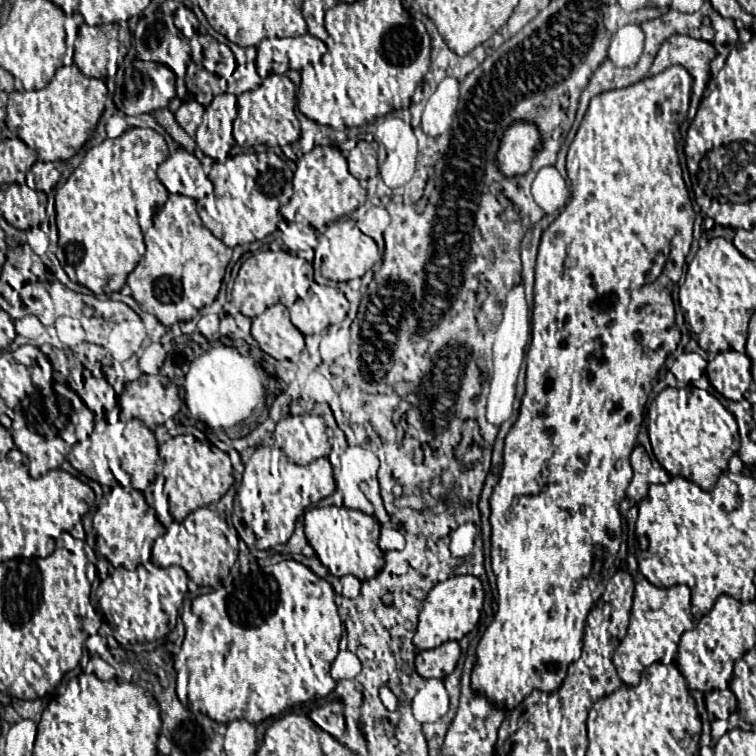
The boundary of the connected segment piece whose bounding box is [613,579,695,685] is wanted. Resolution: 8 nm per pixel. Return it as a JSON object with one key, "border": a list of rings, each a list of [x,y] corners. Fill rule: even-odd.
{"border":[[[647,579],[637,581],[633,609],[631,609],[631,623],[629,623],[625,639],[619,643],[619,647],[615,649],[615,655],[613,655],[613,663],[617,667],[619,677],[627,685],[635,685],[635,683],[639,683],[639,677],[641,677],[645,667],[649,667],[653,663],[663,663],[664,665],[673,663],[677,655],[679,637],[687,629],[693,629],[693,627],[695,627],[695,623],[693,623],[693,615],[691,615],[691,591],[687,585],[673,585],[669,589],[663,589],[663,587],[651,585]]]}

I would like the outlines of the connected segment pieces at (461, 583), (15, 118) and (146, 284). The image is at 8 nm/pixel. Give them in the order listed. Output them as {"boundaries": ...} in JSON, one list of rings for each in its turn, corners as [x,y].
{"boundaries":[[[[455,575],[449,577],[443,583],[437,583],[427,599],[423,601],[421,613],[419,613],[419,625],[417,633],[413,637],[413,643],[417,649],[433,649],[439,647],[445,641],[459,641],[463,639],[479,621],[481,607],[483,607],[483,585],[473,575]]],[[[75,65],[61,67],[45,89],[11,92],[6,122],[17,128],[19,138],[36,151],[41,161],[65,161],[73,157],[95,131],[105,97],[107,87],[101,79],[85,77]]],[[[169,195],[163,209],[153,217],[153,227],[145,231],[145,245],[147,251],[143,259],[127,277],[127,285],[133,291],[133,299],[143,311],[155,315],[163,325],[173,325],[179,321],[193,319],[201,307],[211,305],[215,301],[221,287],[221,279],[231,261],[231,249],[201,223],[195,209],[195,199],[183,195]]]]}

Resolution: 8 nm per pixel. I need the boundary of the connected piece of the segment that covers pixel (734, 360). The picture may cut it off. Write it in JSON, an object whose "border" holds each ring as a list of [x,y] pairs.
{"border":[[[737,351],[719,353],[707,365],[709,382],[725,399],[741,401],[751,385],[751,361]]]}

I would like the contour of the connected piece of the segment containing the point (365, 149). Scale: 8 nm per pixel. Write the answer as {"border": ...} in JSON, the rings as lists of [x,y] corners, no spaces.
{"border":[[[360,140],[349,152],[347,163],[349,172],[360,181],[366,181],[379,173],[377,150],[364,140]]]}

